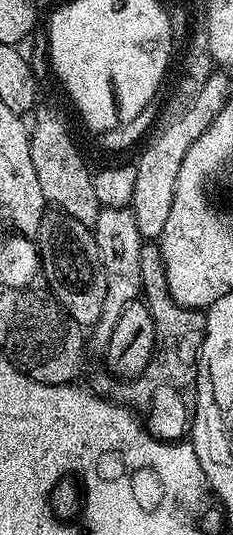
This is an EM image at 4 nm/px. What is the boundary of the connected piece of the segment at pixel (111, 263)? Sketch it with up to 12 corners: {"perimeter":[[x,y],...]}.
{"perimeter":[[125,207],[93,224],[105,305],[89,343],[106,349],[143,290],[143,234]]}

